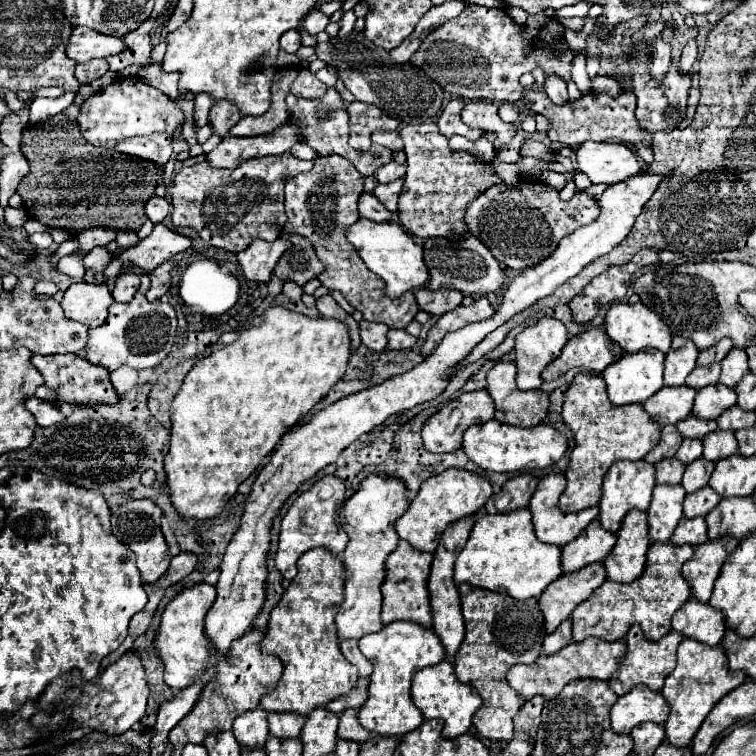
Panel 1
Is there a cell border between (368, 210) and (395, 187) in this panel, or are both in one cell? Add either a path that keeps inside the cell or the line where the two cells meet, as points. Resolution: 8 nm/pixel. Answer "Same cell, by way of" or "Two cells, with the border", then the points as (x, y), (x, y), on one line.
Two cells, with the border (373, 193), (373, 195), (376, 196), (376, 198), (382, 204), (384, 204), (384, 206), (390, 212), (393, 212), (395, 215)

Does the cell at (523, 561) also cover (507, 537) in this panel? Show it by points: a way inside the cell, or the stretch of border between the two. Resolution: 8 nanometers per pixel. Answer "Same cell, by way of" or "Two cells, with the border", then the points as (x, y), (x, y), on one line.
Same cell, by way of (521, 554)

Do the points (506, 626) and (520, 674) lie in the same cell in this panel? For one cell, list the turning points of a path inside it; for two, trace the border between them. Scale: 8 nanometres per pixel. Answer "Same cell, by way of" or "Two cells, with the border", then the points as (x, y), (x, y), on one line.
Two cells, with the border (523, 701), (516, 690), (508, 684), (508, 670), (516, 664), (533, 664), (538, 659), (538, 656), (541, 656), (543, 653)

